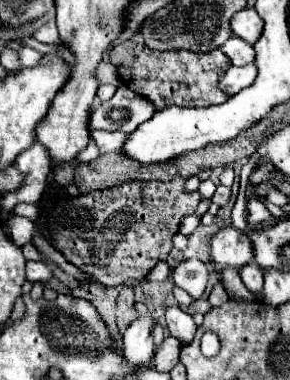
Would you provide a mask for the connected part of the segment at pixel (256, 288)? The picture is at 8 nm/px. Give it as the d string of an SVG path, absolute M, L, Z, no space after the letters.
M246 265L242 271L240 271L240 277L242 277L242 283L252 291L252 293L260 293L262 291L262 271L256 267L256 265Z

